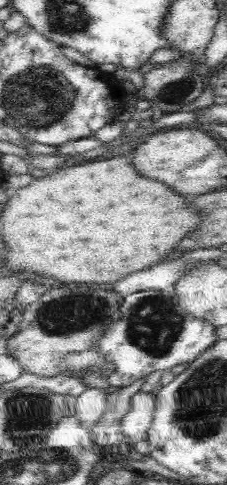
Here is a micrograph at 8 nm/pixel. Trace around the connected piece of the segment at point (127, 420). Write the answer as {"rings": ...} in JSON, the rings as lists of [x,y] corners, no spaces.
{"rings":[[[140,390],[131,396],[126,414],[122,417],[123,448],[133,446],[140,440],[147,440],[147,433],[154,420],[154,392]]]}

